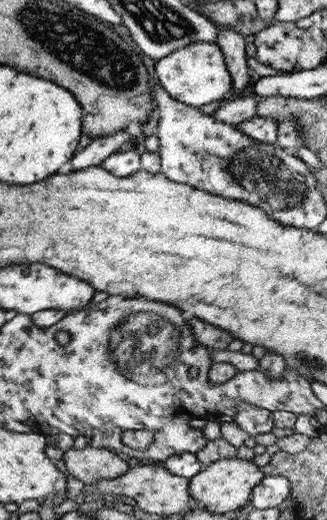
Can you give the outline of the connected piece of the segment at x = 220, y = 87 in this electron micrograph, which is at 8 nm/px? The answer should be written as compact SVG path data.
M194 42L155 61L154 76L158 85L173 100L187 107L197 108L214 100L221 101L223 94L232 88L223 53L214 42Z

